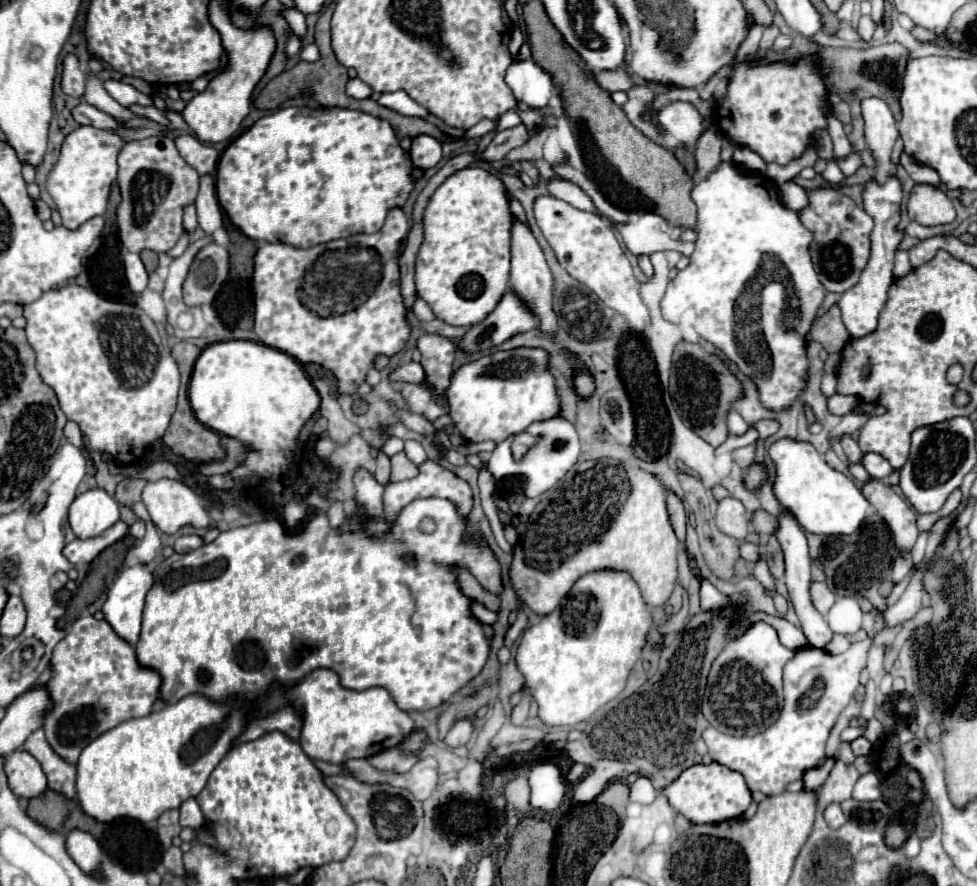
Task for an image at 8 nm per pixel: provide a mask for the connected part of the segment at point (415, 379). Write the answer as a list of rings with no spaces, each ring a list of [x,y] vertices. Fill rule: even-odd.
[[[407,363],[391,373],[391,381],[401,381],[401,383],[415,383],[415,385],[429,385],[427,373],[423,371],[421,363]]]

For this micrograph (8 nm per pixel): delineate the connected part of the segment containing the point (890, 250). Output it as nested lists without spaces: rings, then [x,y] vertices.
[[[897,177],[889,179],[883,187],[879,187],[875,181],[869,181],[863,191],[863,201],[865,201],[865,211],[875,221],[875,227],[871,233],[871,259],[869,259],[859,283],[855,287],[851,287],[849,291],[845,291],[839,299],[843,323],[853,339],[861,339],[875,331],[879,311],[883,309],[883,305],[887,301],[887,289],[893,283],[893,275],[891,275],[893,253],[897,251],[899,241],[903,239],[903,235],[897,231],[899,205],[901,205],[901,183],[897,181]]]

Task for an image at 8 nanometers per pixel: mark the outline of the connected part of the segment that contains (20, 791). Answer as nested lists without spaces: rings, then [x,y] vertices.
[[[15,751],[7,755],[5,773],[9,779],[9,789],[17,797],[33,799],[43,795],[43,791],[47,791],[45,773],[27,751]]]

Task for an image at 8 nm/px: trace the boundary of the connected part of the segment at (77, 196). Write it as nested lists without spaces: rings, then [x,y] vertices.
[[[85,125],[77,127],[65,137],[59,161],[47,179],[47,189],[57,203],[63,227],[75,229],[87,219],[105,213],[111,183],[117,179],[117,155],[123,145],[125,141],[119,133],[101,131]]]

